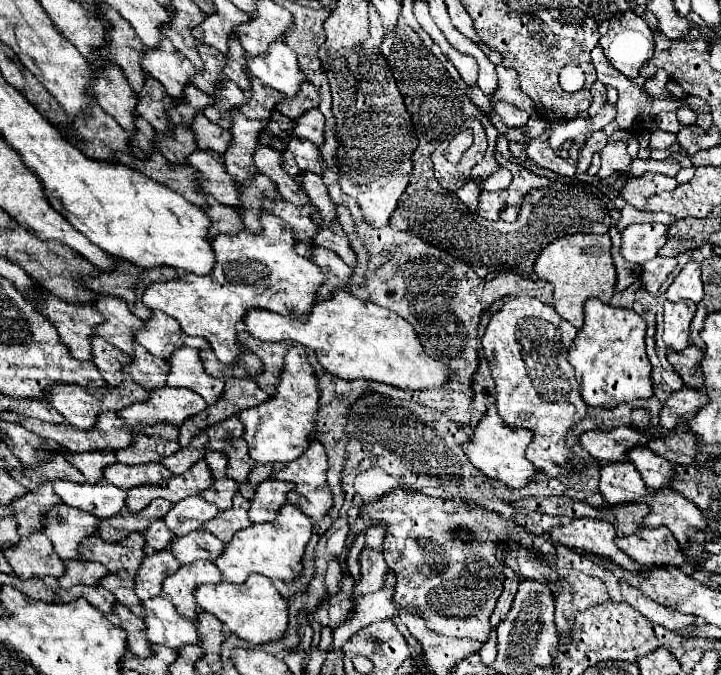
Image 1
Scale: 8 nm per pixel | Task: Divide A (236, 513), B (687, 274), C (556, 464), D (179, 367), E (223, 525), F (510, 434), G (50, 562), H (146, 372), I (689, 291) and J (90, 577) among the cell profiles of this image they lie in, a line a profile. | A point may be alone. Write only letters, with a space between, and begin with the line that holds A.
A E
B I
C
D
F
G
H
J

